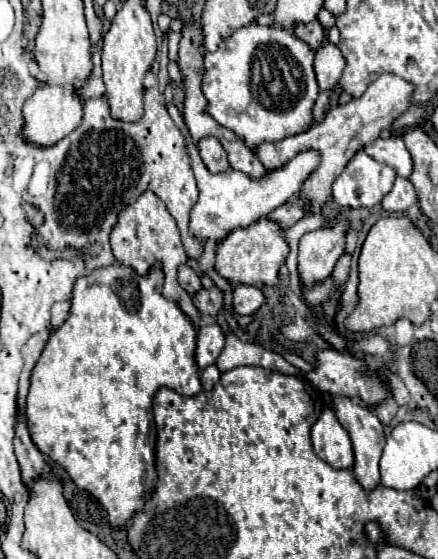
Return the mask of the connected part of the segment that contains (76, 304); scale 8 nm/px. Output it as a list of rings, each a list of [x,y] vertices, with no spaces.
[[[119,264],[103,272],[99,274],[101,280],[97,274],[91,274],[75,282],[69,318],[51,334],[33,368],[25,416],[35,446],[63,466],[81,490],[97,498],[107,512],[111,528],[119,530],[143,510],[147,494],[157,484],[157,430],[151,410],[155,392],[169,388],[181,396],[197,396],[201,382],[193,358],[197,328],[173,300],[163,298],[161,266],[153,266],[147,276],[139,276],[135,270]]]

